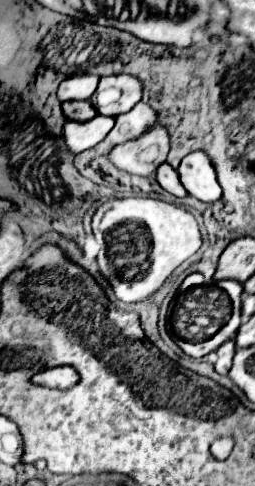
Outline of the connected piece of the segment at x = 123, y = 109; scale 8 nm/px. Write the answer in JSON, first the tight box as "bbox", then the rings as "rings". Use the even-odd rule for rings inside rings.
{"bbox":[91,75,143,117],"rings":[[[111,75],[111,77],[101,77],[101,83],[93,93],[91,103],[97,109],[97,113],[117,117],[133,109],[133,105],[137,105],[141,97],[143,97],[143,87],[137,77]]]}

